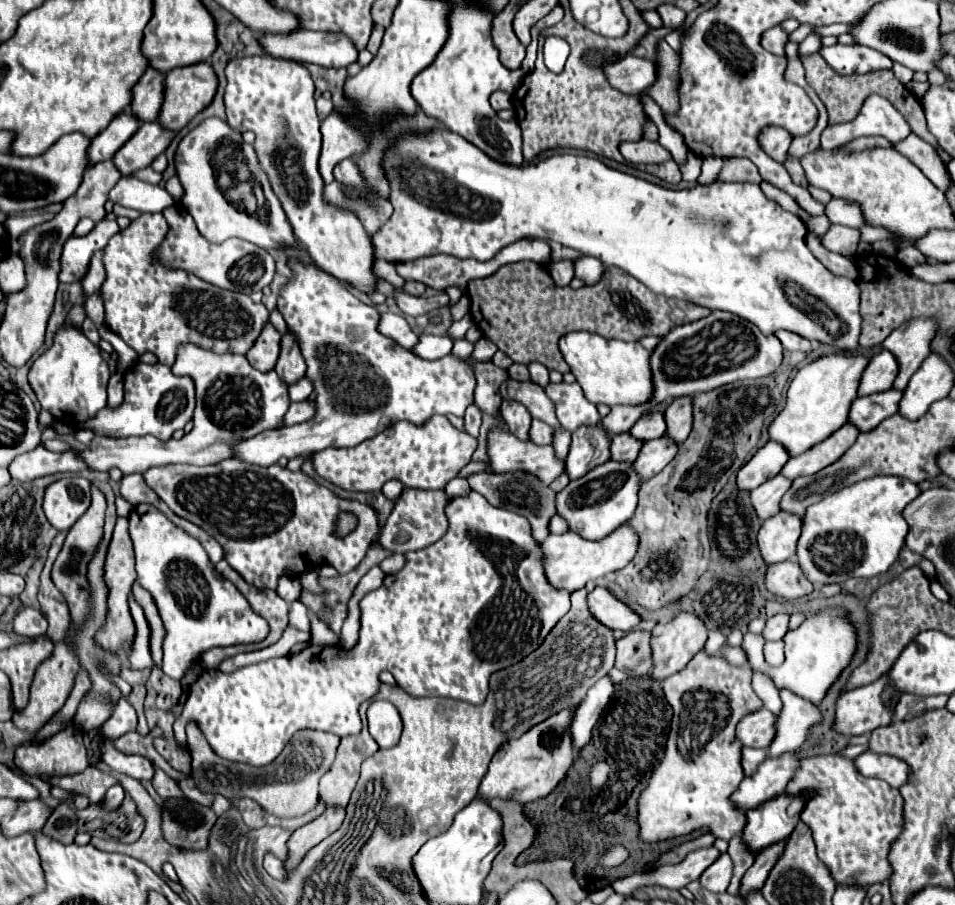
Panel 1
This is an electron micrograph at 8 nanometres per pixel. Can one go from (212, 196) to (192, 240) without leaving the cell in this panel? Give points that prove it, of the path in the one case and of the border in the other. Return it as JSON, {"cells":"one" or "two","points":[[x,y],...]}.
{"cells":"two","points":[[178,203],[192,215],[198,231],[210,243],[220,244],[228,239],[238,238],[269,250]]}

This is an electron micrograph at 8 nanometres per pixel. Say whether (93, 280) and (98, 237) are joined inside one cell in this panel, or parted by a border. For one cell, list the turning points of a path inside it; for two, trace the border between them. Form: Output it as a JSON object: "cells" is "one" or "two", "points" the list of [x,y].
{"cells":"two","points":[[81,282],[82,279],[84,279],[84,277],[86,276],[86,273],[88,272],[92,257],[95,255],[95,252],[103,250]]}

